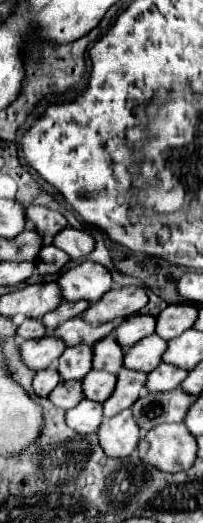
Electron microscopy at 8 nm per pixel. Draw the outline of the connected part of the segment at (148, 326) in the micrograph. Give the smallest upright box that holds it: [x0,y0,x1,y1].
[113,313,155,349]

